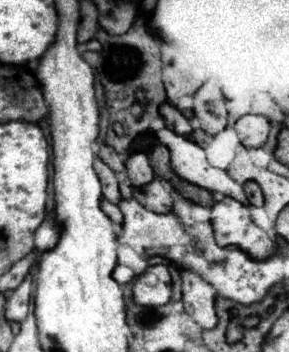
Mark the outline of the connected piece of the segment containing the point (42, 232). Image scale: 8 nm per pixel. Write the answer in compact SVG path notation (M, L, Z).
M48 215L44 219L44 223L36 229L36 249L42 253L42 251L48 251L56 245L60 237L60 227L56 225L54 221L54 215Z

